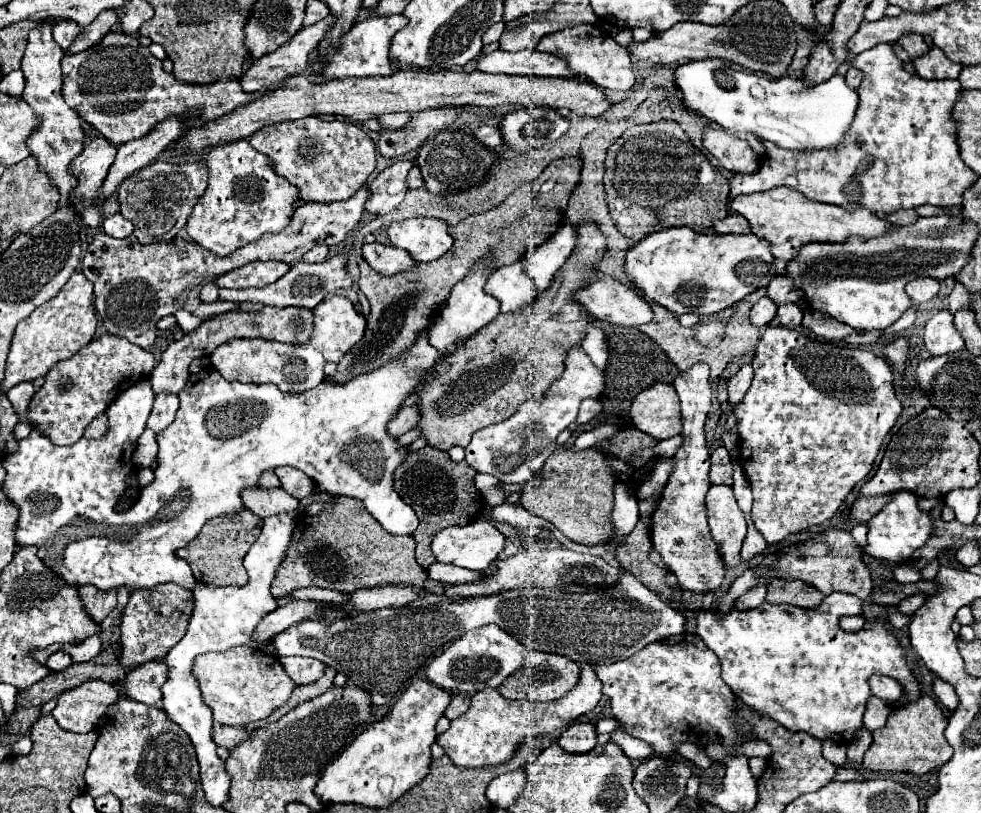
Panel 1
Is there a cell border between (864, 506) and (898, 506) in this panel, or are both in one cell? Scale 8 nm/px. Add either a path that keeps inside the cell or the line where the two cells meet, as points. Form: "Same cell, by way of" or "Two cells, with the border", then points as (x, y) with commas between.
Two cells, with the border (866, 524), (875, 515), (879, 514), (879, 511), (889, 503), (895, 493)

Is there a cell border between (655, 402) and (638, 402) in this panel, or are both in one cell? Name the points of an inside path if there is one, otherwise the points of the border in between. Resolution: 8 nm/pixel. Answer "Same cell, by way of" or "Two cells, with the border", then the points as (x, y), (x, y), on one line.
Same cell, by way of (645, 405)

